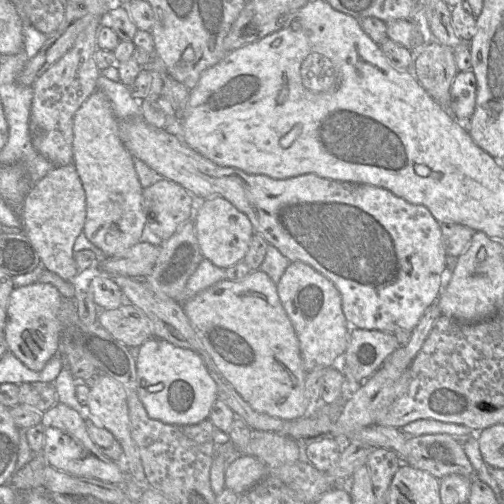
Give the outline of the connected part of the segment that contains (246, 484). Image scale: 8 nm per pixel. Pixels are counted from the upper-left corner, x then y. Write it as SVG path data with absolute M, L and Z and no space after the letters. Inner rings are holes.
M241 454L225 469L225 486L237 495L251 489L267 475L267 466L257 458Z

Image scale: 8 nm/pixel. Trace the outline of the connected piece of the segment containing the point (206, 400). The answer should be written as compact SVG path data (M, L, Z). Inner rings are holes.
M157 337L147 339L139 349L136 358L138 396L148 416L174 425L192 425L207 419L218 393L201 356ZM157 384L162 385L162 389L150 392L150 387Z

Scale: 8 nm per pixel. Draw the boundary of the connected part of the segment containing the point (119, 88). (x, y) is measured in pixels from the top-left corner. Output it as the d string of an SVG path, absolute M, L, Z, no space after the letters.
M100 75L96 90L101 90L107 96L118 119L142 117L143 100L134 98L130 88L122 82L115 82Z

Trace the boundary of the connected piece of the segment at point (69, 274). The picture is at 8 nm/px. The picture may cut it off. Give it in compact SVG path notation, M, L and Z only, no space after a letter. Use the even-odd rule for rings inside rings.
M73 164L58 166L39 180L26 196L22 211L22 230L37 251L44 268L73 283L78 274L74 242L83 232L86 195Z

